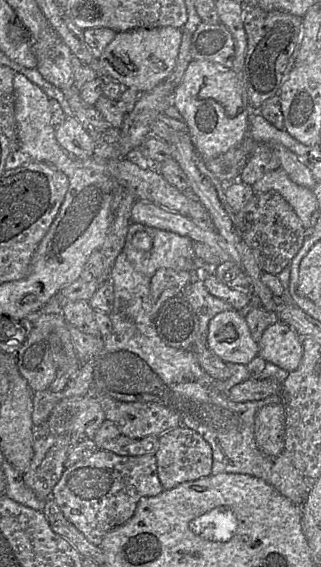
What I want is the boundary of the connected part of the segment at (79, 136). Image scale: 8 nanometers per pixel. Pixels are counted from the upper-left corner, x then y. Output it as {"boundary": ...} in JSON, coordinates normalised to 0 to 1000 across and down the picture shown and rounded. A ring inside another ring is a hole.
{"boundary":[[[234,205],[209,206],[174,226],[174,247],[190,261],[243,282],[290,275],[293,250]]]}

